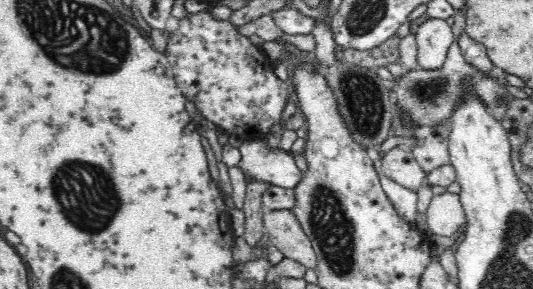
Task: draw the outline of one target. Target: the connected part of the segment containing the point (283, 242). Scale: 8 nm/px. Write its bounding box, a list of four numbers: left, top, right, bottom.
[264,210,318,271]

